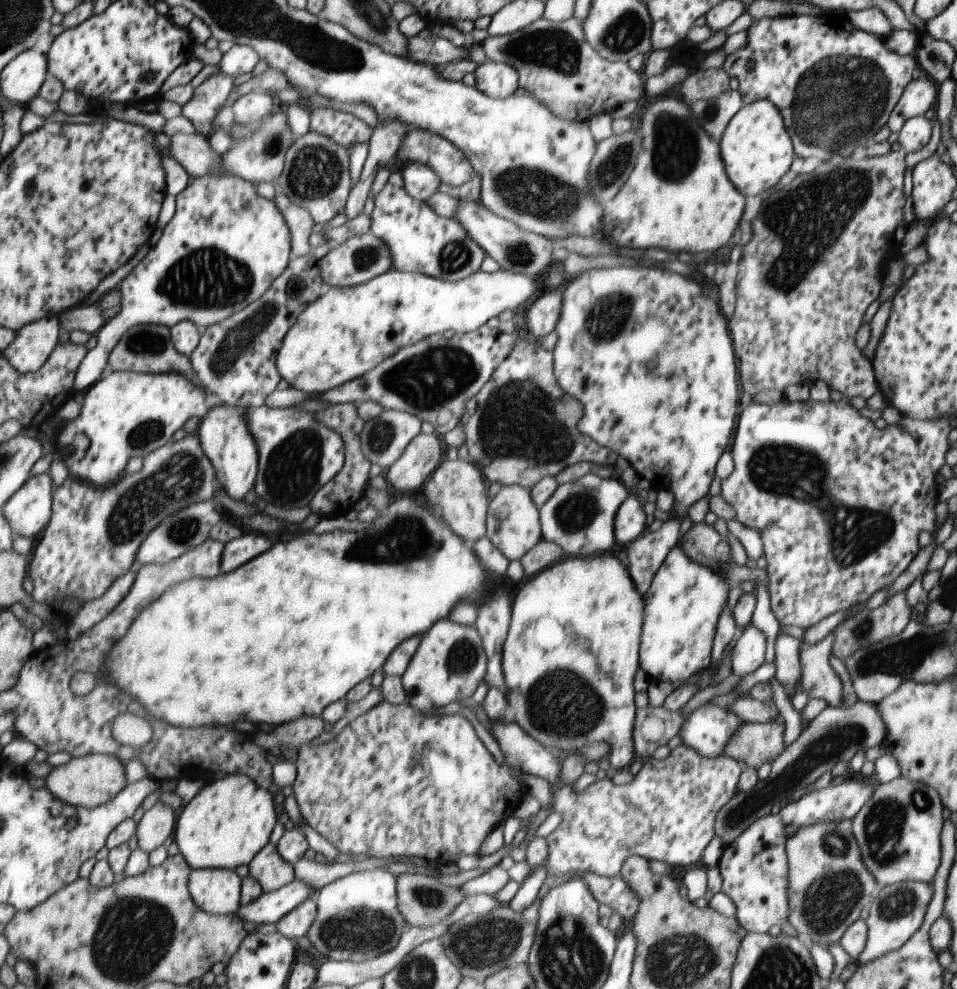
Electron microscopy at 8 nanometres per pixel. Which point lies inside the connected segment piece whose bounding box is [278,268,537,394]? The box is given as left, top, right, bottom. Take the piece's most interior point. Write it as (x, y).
(348, 331)

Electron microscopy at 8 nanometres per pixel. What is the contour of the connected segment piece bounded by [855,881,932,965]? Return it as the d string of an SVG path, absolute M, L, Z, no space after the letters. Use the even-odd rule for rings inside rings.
M903 881L881 886L868 908L866 922L866 943L855 964L873 962L877 958L897 951L925 921L925 908L930 904L932 883Z

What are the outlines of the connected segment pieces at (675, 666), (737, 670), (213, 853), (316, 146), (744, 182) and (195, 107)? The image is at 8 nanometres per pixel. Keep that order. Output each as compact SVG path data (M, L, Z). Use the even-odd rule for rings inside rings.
M679 546L669 550L654 572L650 587L642 594L647 596L647 620L642 622L643 648L639 648L639 664L643 664L643 672L650 681L683 682L709 666L709 652L713 654L711 640L714 640L713 634L717 632L717 622L727 600L727 587L729 584L719 572L691 561Z
M747 625L731 648L730 672L740 678L751 674L763 664L765 660L763 652L765 652L765 637L753 625Z
M231 773L231 776L209 782L181 807L173 839L178 842L180 852L193 870L235 870L241 864L249 866L271 842L271 832L278 823L275 810L278 800L250 776Z
M308 131L296 137L286 152L286 166L276 185L295 204L309 210L316 223L325 224L346 210L350 192L347 149L330 136Z
M761 99L748 105L744 103L725 126L721 140L725 174L744 198L765 193L765 190L775 186L793 160L791 139L786 134L782 116L769 100Z
M217 71L195 89L193 98L185 106L180 116L188 119L197 133L209 136L211 124L219 114L224 102L230 99L234 89L233 77Z

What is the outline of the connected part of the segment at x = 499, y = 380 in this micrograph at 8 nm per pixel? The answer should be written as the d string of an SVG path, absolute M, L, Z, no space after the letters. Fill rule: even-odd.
M515 337L513 351L503 360L503 368L491 377L491 384L475 396L475 400L466 402L467 416L463 417L461 428L464 432L464 444L468 460L478 465L487 480L500 485L517 485L530 489L543 477L554 477L565 467L587 461L596 465L609 466L617 458L616 452L605 448L598 442L585 436L578 428L582 420L582 404L564 393L554 376L552 352L539 348L535 342Z

